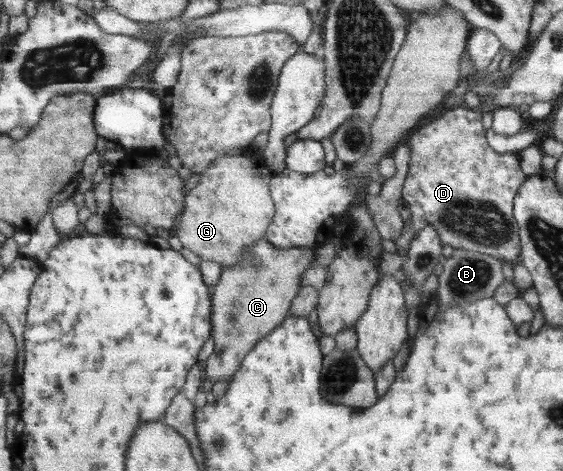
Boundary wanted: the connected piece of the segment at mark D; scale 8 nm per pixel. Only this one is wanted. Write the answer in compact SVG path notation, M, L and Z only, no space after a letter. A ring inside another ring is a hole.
M454 106L450 109L442 111L440 114L435 115L430 120L418 125L412 132L410 132L410 138L408 138L408 149L410 149L410 158L408 162L407 172L403 185L401 188L401 198L406 203L410 216L405 220L401 233L393 240L396 253L404 257L405 252L408 250L411 238L416 236L416 233L424 226L429 224L434 227L438 240L441 244L448 244L450 248L459 248L460 250L472 250L474 252L480 252L480 254L487 254L498 259L503 263L511 263L516 260L516 257L520 252L519 236L517 233L517 224L513 219L513 199L518 192L518 186L524 182L527 177L519 168L519 162L516 154L497 154L494 150L490 149L485 140L485 130L482 128L482 121L480 121L482 110L480 109L468 109L466 106Z

